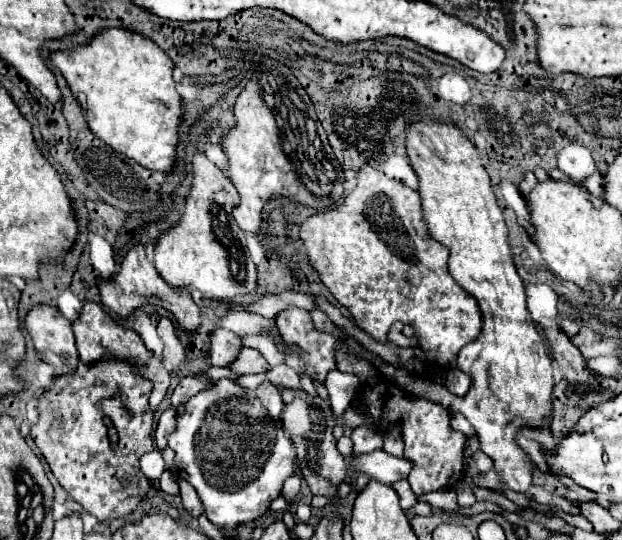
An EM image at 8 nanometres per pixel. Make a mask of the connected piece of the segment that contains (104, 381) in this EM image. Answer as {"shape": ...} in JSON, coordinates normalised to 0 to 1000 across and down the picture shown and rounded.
{"shape":[[[159,674],[159,681],[143,681],[137,700],[127,700],[124,693],[88,700],[85,719],[63,737],[63,781],[50,793],[50,811],[92,893],[133,937],[133,944],[162,967],[214,948],[243,904],[236,881],[223,867],[223,848],[246,833],[246,759],[240,756],[240,730],[243,711],[223,704],[217,681],[204,681],[204,674]]]}

